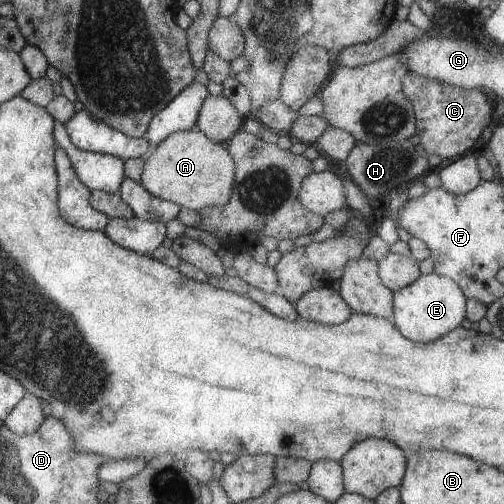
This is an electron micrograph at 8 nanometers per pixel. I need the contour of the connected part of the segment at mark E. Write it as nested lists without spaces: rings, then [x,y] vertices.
[[[433,273],[421,274],[411,284],[392,292],[392,323],[411,342],[431,342],[457,328],[465,318],[466,298],[449,277]]]

